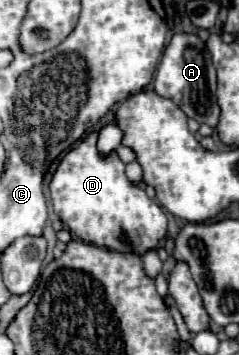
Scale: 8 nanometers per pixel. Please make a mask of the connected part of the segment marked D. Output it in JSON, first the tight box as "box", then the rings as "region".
{"box":[50,133,166,255],"region":[[[90,133],[60,161],[50,181],[54,213],[86,243],[118,253],[144,255],[146,251],[156,249],[166,237],[166,215],[144,189],[130,187],[124,173],[124,163],[116,153],[112,153],[108,159],[98,157],[96,137],[98,133]]]}

